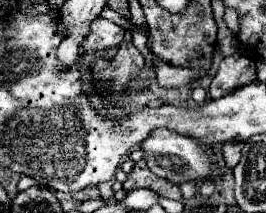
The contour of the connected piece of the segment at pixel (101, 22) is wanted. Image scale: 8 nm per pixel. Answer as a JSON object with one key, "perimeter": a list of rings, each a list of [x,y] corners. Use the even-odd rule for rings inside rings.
{"perimeter":[[[97,18],[91,24],[91,32],[85,38],[85,42],[81,44],[83,50],[103,50],[103,48],[113,48],[119,46],[123,42],[125,30],[119,28],[117,24],[105,20],[105,18]]]}

